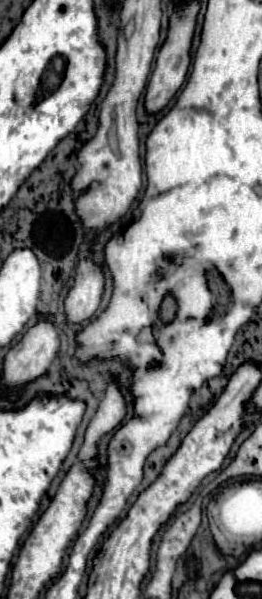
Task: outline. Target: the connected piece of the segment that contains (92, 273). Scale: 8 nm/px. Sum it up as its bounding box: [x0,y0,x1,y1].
[65,253,103,323]

